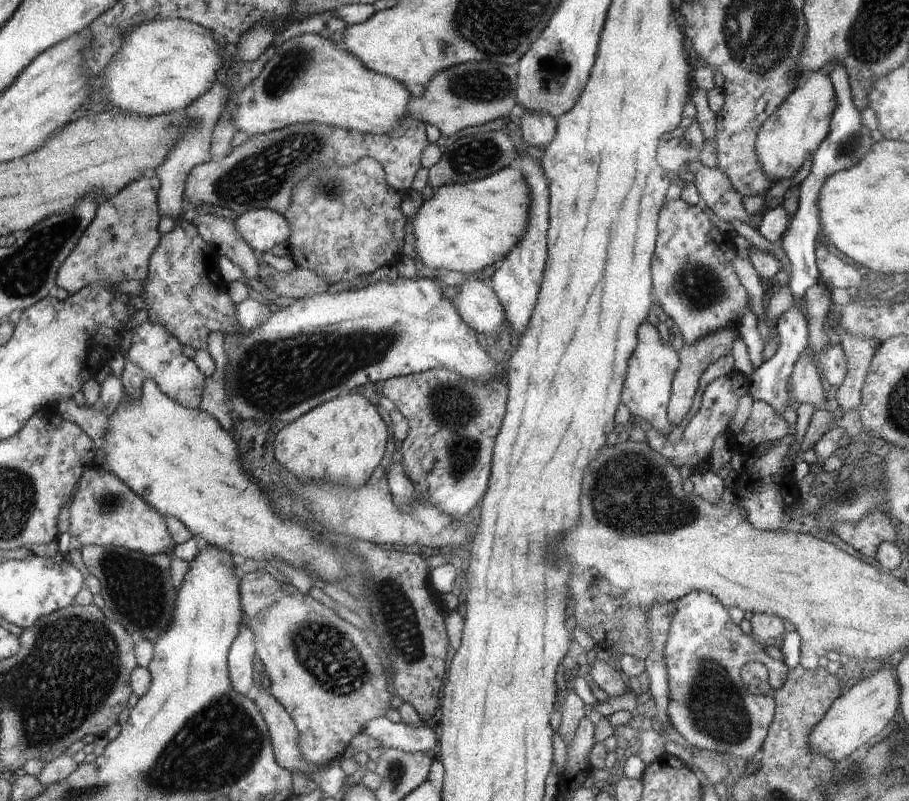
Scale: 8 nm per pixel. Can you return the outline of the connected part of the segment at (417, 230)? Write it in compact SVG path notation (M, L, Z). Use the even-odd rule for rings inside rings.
M515 165L468 184L446 184L438 187L438 190L433 192L432 198L424 200L416 216L409 221L410 226L414 226L412 234L416 256L428 268L456 270L463 274L484 270L504 260L510 254L510 250L524 238L528 224L528 206L530 206L528 184Z

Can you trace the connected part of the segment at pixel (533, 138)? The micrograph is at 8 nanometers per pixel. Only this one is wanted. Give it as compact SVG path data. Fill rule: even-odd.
M516 111L524 141L531 147L546 148L556 134L556 121L544 112Z

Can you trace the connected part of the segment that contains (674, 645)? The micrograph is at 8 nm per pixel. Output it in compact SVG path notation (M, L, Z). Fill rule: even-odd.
M690 592L674 601L674 616L668 630L668 640L664 646L664 664L669 686L668 708L666 712L674 729L675 736L692 751L709 750L722 753L724 756L743 758L748 761L760 756L768 729L775 713L775 700L769 694L752 694L746 690L740 670L746 662L760 662L768 670L768 682L772 689L784 686L789 667L783 661L774 660L766 654L764 645L756 644L748 634L744 634L741 626L735 624L724 608L712 594L708 592Z

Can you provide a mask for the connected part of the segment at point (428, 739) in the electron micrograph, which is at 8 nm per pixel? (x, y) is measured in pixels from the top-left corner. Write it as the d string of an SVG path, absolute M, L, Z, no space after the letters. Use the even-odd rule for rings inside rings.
M388 717L370 720L360 726L360 735L366 734L380 742L382 748L394 748L408 754L432 750L439 742L440 730L426 728L424 723L393 723Z

